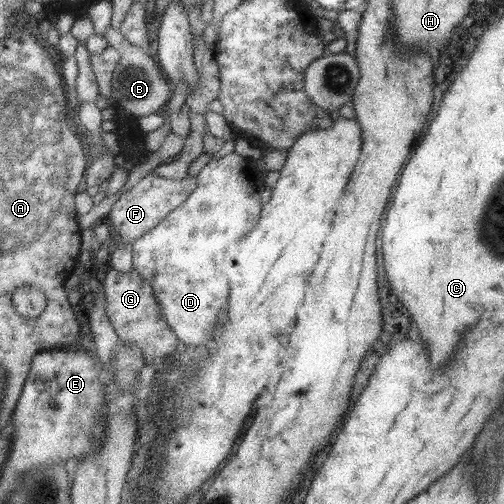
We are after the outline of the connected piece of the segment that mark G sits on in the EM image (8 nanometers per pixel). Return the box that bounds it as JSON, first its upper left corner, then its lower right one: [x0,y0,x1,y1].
[102,265,178,366]

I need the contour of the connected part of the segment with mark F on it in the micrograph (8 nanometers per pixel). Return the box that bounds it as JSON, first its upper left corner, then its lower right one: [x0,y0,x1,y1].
[109,173,197,243]

